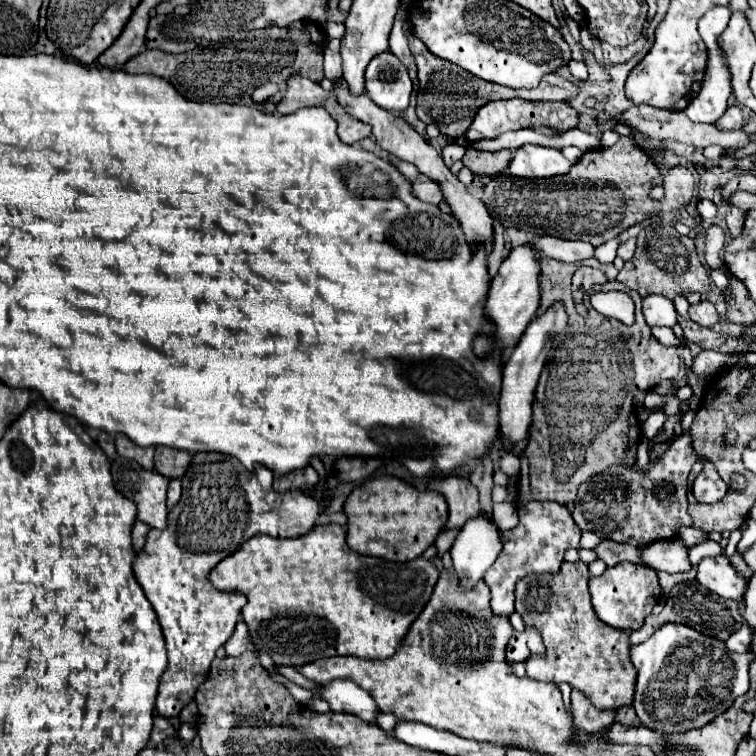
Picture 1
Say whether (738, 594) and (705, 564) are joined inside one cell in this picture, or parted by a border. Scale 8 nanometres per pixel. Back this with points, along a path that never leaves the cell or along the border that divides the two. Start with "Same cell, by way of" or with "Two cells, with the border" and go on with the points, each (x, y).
Same cell, by way of (723, 582)

